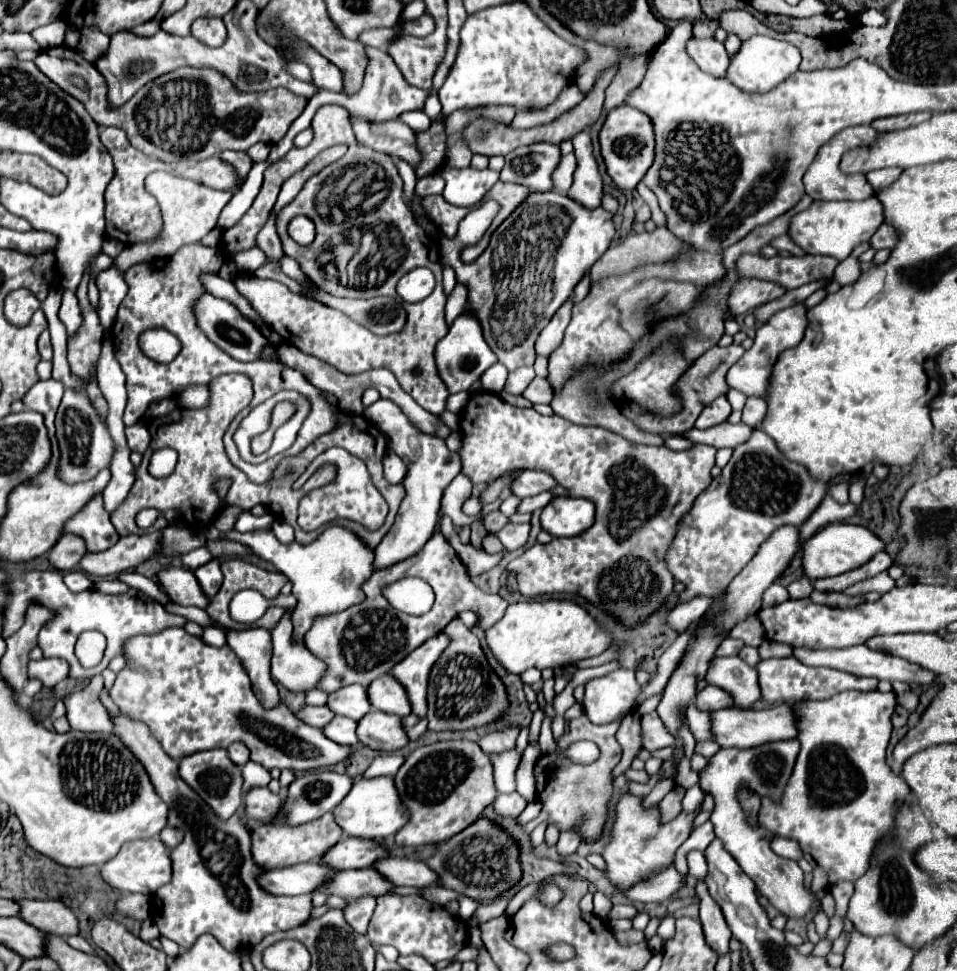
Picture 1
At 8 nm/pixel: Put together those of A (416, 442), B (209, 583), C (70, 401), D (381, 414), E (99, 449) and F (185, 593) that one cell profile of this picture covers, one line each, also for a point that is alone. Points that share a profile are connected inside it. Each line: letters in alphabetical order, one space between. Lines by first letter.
A D
B
C E
F

